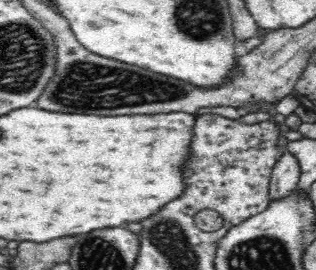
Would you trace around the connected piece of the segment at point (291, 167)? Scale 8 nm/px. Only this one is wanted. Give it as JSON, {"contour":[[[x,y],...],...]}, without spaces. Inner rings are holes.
{"contour":[[[286,151],[273,167],[270,183],[269,196],[270,203],[274,200],[286,199],[296,191],[300,177],[300,166],[298,160]]]}

